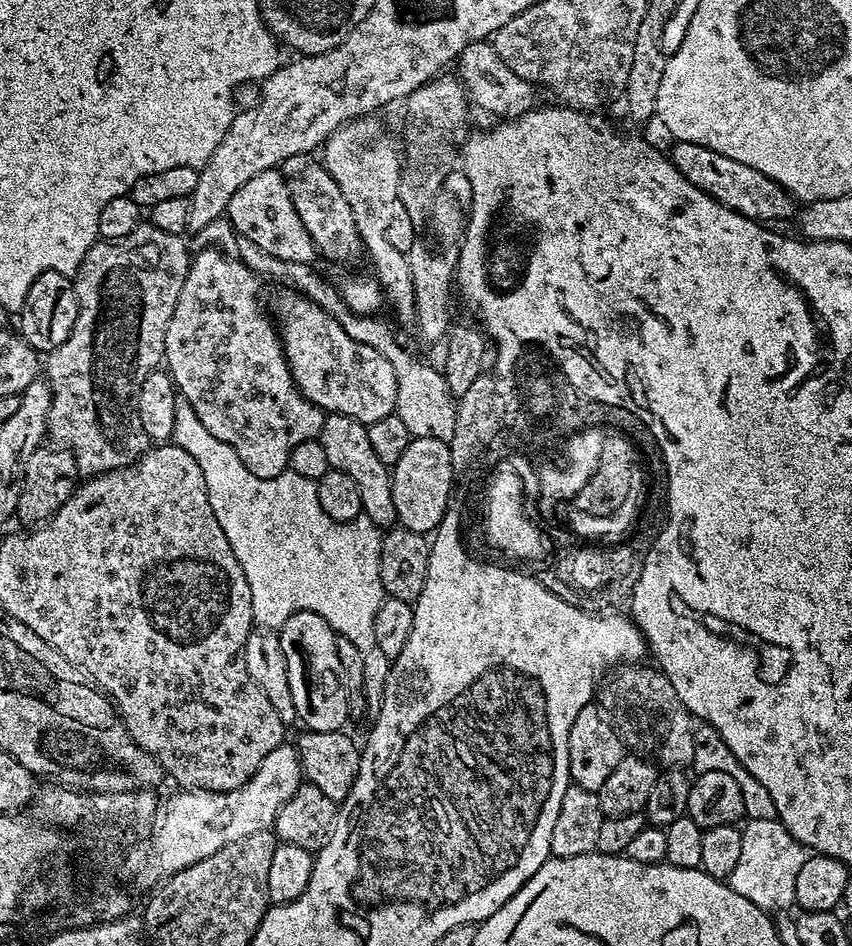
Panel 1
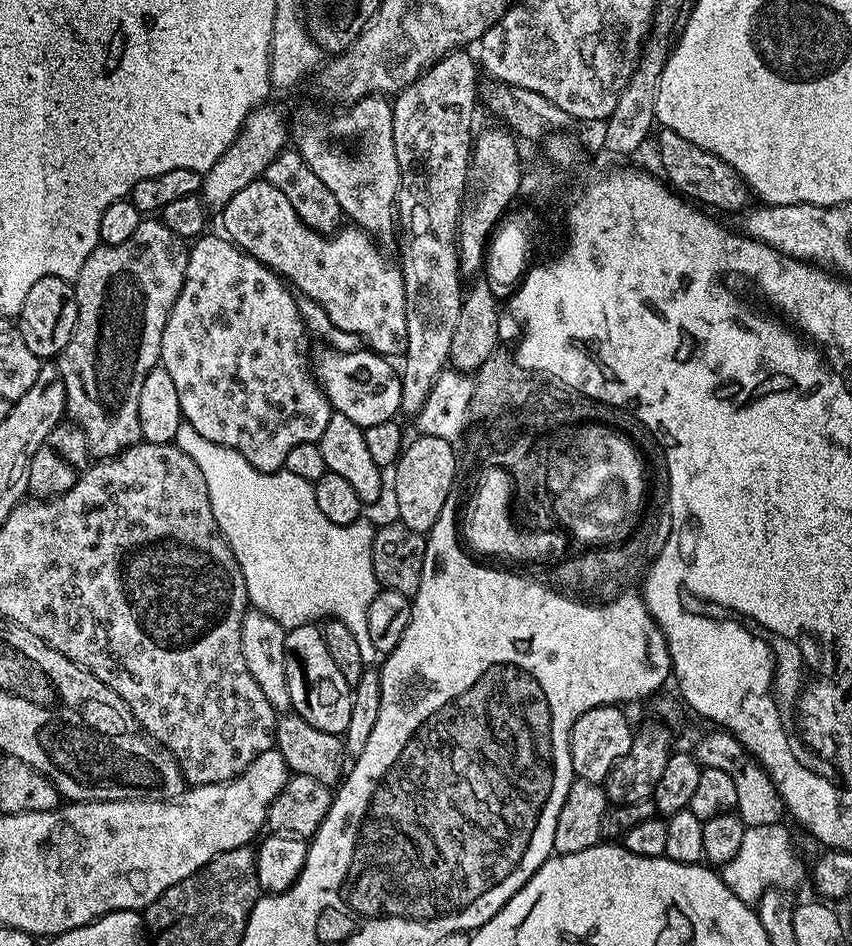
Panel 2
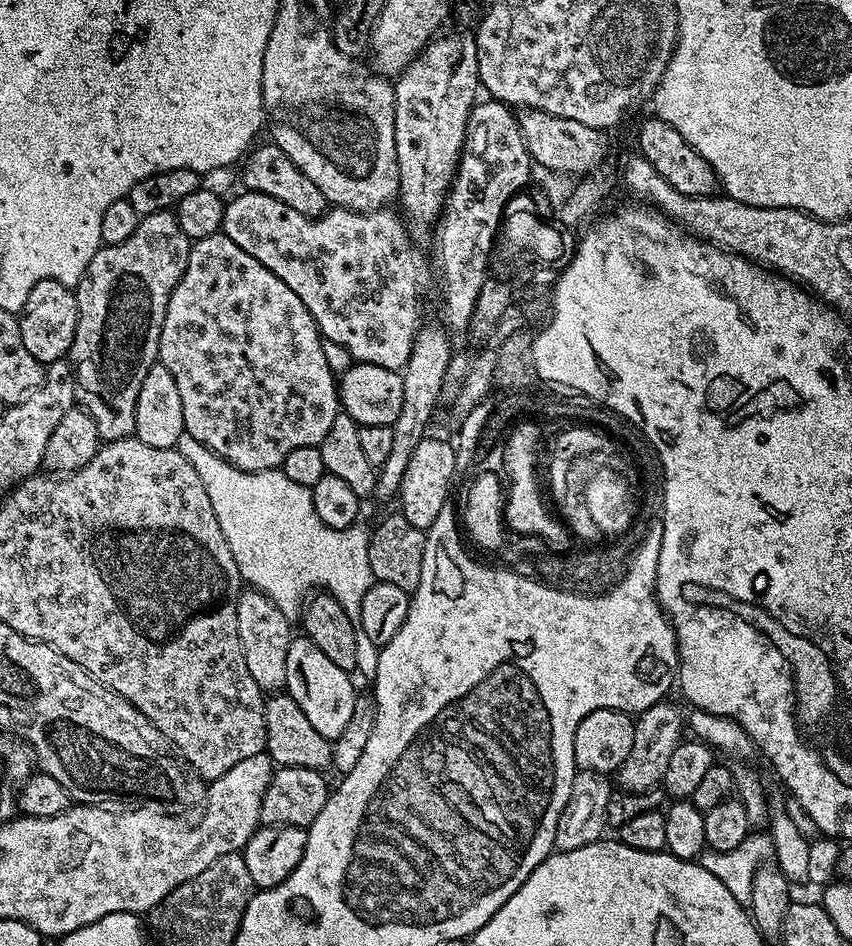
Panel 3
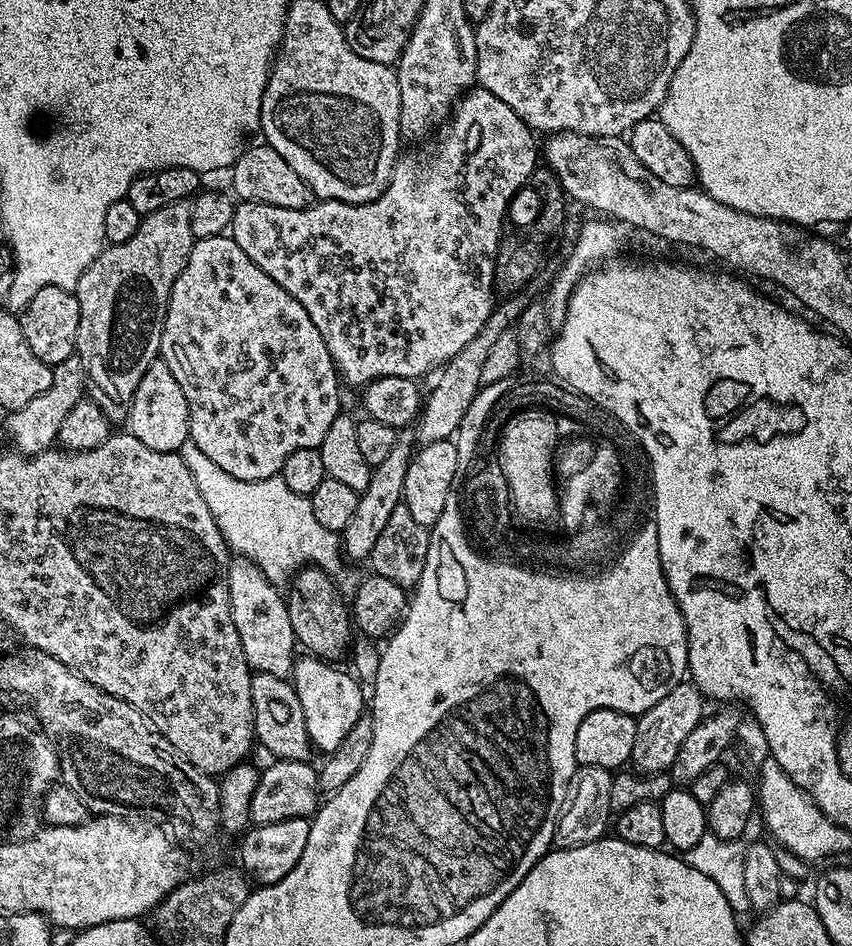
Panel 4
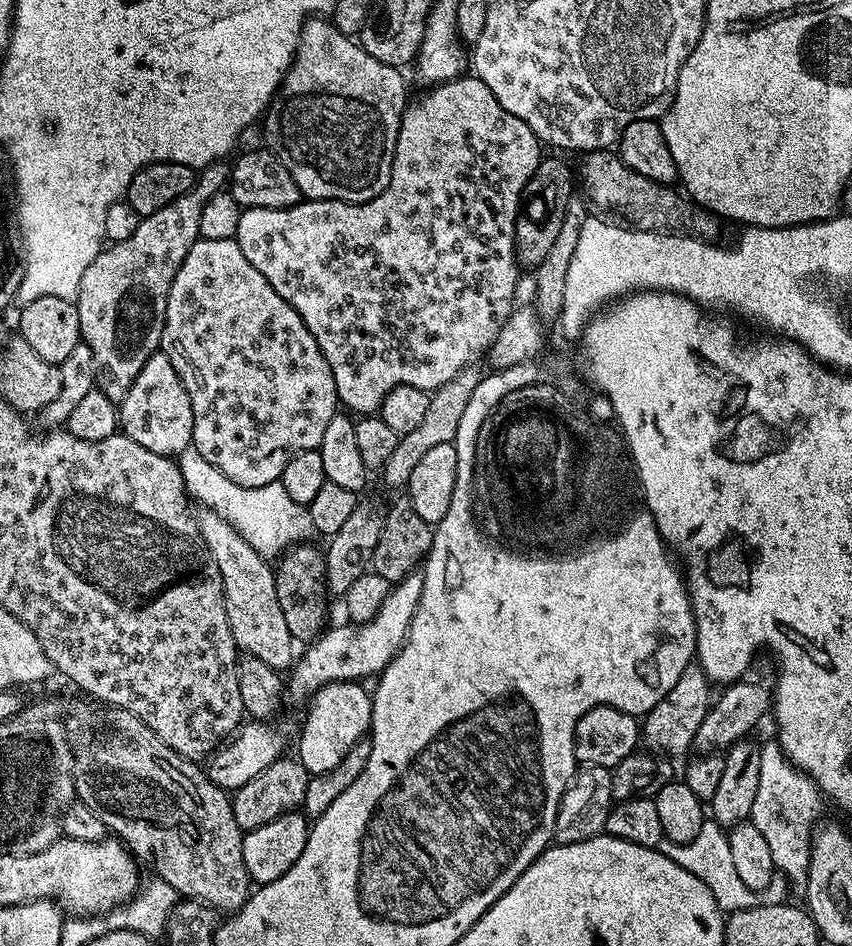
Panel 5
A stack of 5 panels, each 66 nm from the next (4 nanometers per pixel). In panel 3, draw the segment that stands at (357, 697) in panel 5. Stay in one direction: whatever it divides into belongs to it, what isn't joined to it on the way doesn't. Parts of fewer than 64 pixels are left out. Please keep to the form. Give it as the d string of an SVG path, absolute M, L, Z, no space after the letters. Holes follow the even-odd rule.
M300 634L292 639L286 650L286 682L284 688L287 695L302 706L302 714L306 714L310 726L318 730L327 740L336 740L338 734L350 722L350 713L354 710L354 702L358 695L358 689L352 685L353 677L349 673L338 670L314 642L310 642L307 636Z

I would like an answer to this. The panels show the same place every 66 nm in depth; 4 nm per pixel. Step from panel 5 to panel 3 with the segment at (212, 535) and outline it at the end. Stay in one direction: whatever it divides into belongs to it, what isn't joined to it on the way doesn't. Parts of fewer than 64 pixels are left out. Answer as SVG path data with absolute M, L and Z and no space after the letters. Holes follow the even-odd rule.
M255 590L241 591L238 598L238 638L242 642L242 654L246 658L246 666L254 677L254 682L268 694L276 694L284 688L286 682L286 650L294 638L293 625L266 598L266 594Z

